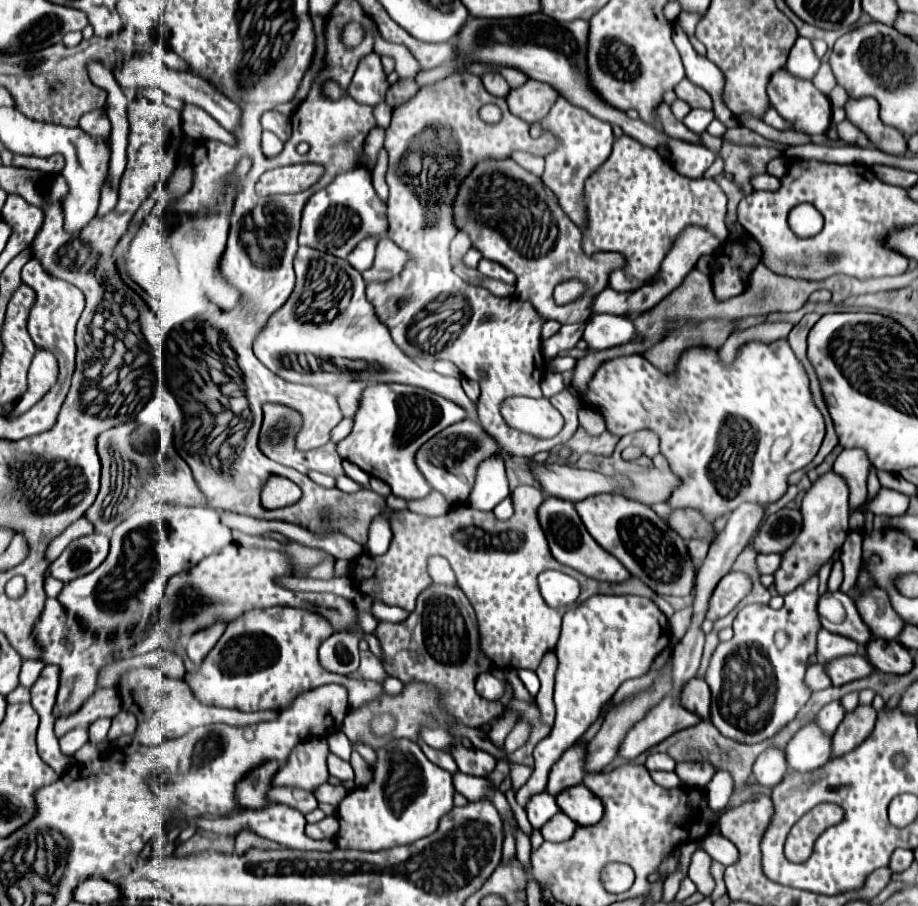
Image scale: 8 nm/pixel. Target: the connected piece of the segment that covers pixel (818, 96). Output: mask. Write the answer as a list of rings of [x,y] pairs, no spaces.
[[[782,67],[770,77],[766,93],[768,93],[770,105],[778,111],[778,115],[784,121],[790,121],[790,127],[794,131],[806,133],[806,135],[820,135],[820,133],[828,131],[828,127],[832,123],[832,105],[830,105],[830,99],[812,85],[812,81],[798,79]]]

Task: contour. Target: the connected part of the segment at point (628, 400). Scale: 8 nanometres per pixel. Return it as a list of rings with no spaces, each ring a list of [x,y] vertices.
[[[786,337],[772,341],[770,345],[760,343],[760,341],[750,341],[744,343],[738,349],[738,355],[734,357],[734,361],[730,365],[724,365],[718,359],[718,349],[710,349],[710,347],[690,347],[686,349],[678,363],[676,363],[676,371],[674,373],[662,373],[658,367],[654,367],[648,359],[638,357],[638,355],[630,355],[630,357],[618,357],[612,361],[606,361],[600,365],[600,369],[594,373],[594,377],[588,383],[588,391],[586,395],[580,397],[580,403],[584,403],[584,407],[596,409],[600,415],[604,415],[606,419],[606,427],[612,435],[616,437],[624,437],[628,433],[640,431],[640,429],[650,429],[660,437],[660,453],[666,457],[670,471],[680,479],[680,485],[674,489],[672,497],[670,497],[670,507],[694,507],[702,513],[706,513],[710,517],[710,521],[714,521],[720,515],[730,515],[740,503],[750,501],[750,503],[762,503],[762,505],[770,505],[776,499],[780,499],[786,489],[788,489],[788,475],[806,467],[814,455],[818,453],[822,439],[824,439],[824,419],[820,415],[820,411],[816,409],[816,405],[812,403],[812,395],[808,389],[808,377],[804,367],[800,365],[800,361],[796,359],[796,355],[792,353]]]

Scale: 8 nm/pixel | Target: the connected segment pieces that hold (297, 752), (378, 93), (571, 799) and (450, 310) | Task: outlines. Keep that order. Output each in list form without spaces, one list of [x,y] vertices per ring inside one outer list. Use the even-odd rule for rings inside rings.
[[[310,737],[298,743],[288,761],[272,777],[274,787],[298,787],[312,791],[328,781],[326,755],[330,753],[326,737]]]
[[[372,51],[372,53],[368,53],[366,57],[360,59],[356,75],[352,79],[352,85],[348,87],[348,93],[358,103],[378,105],[380,101],[384,101],[388,87],[390,87],[390,83],[386,79],[380,57]]]
[[[582,783],[558,793],[556,803],[560,811],[566,813],[578,825],[594,825],[604,815],[604,807],[600,799]]]
[[[464,73],[464,75],[450,75],[446,79],[442,79],[440,83],[434,83],[430,87],[422,87],[416,97],[408,99],[406,103],[398,105],[392,111],[392,123],[386,129],[386,141],[384,147],[388,151],[388,171],[386,171],[386,183],[390,187],[390,199],[388,199],[388,237],[410,255],[410,261],[406,263],[404,271],[398,277],[392,277],[386,283],[370,283],[366,286],[367,300],[372,303],[372,307],[376,309],[378,319],[390,329],[390,335],[394,339],[394,343],[398,343],[398,347],[402,351],[406,351],[408,357],[430,357],[430,359],[450,359],[452,363],[456,363],[460,367],[460,371],[468,377],[480,383],[482,395],[478,399],[478,421],[484,427],[484,431],[500,445],[502,451],[510,453],[510,455],[536,455],[538,451],[548,451],[554,449],[558,445],[564,445],[578,429],[578,397],[570,388],[564,389],[562,392],[555,395],[555,398],[550,398],[550,403],[562,413],[564,417],[564,429],[560,431],[560,435],[556,435],[554,439],[538,439],[534,435],[528,435],[524,431],[512,429],[504,417],[500,415],[500,405],[508,399],[508,397],[534,397],[540,399],[542,391],[540,391],[540,381],[544,375],[544,357],[542,357],[542,339],[540,339],[540,327],[544,323],[544,319],[538,317],[538,313],[534,313],[532,305],[528,301],[520,301],[514,295],[508,297],[496,297],[492,295],[488,289],[484,287],[474,287],[464,283],[458,275],[454,275],[450,259],[448,259],[448,247],[450,241],[454,239],[454,235],[460,231],[454,225],[454,199],[458,193],[458,187],[462,185],[462,179],[466,179],[466,173],[470,173],[476,163],[480,161],[488,161],[488,159],[508,159],[514,151],[528,151],[532,155],[538,157],[546,157],[554,147],[556,147],[556,137],[552,133],[544,133],[538,139],[532,139],[528,135],[530,131],[530,123],[522,121],[520,117],[512,115],[508,111],[506,99],[502,97],[494,97],[490,95],[484,85],[482,79],[478,75],[472,73]],[[486,103],[494,103],[502,109],[502,121],[496,125],[488,125],[478,117],[478,109]],[[436,139],[440,139],[442,147],[436,147]],[[428,147],[436,147],[440,149],[440,159],[436,161],[436,153],[430,153],[430,157],[422,157],[422,153],[428,153]],[[412,185],[430,185],[426,191],[422,191],[422,195],[418,195],[418,191]],[[398,299],[406,299],[406,305],[402,309],[396,307]],[[446,311],[446,327],[450,327],[450,339],[444,343],[440,343],[440,347],[436,345],[436,341],[432,345],[428,345],[428,349],[422,349],[418,345],[418,333],[424,327],[438,327],[436,323],[444,321],[442,313]],[[452,315],[460,315],[458,323],[450,323],[448,317]],[[488,315],[490,321],[482,321],[482,317]],[[484,369],[488,371],[488,379],[482,379],[478,375],[478,371]]]

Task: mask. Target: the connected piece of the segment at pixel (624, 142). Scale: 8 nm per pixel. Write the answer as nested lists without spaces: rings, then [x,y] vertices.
[[[628,135],[616,139],[612,155],[604,161],[604,165],[598,171],[594,171],[586,179],[584,195],[588,209],[588,229],[583,231],[582,249],[588,255],[610,252],[620,253],[624,257],[622,269],[613,271],[609,276],[609,286],[616,291],[638,289],[638,285],[650,281],[650,277],[658,273],[660,263],[674,245],[676,237],[688,225],[704,227],[719,239],[726,239],[730,234],[724,223],[726,195],[714,179],[688,179],[676,173],[674,167],[666,159],[660,159],[660,155],[654,149],[640,145],[636,139]]]

